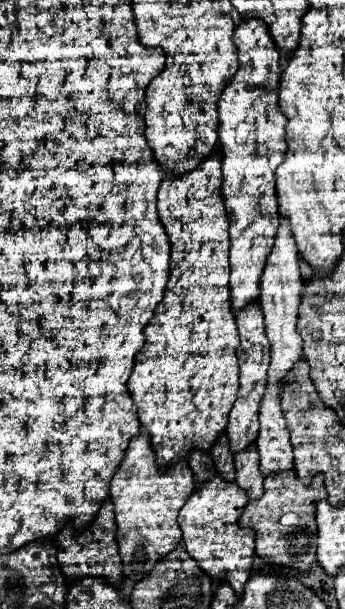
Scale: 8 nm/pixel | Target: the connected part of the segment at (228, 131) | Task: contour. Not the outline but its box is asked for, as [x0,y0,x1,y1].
[218,19,286,311]

